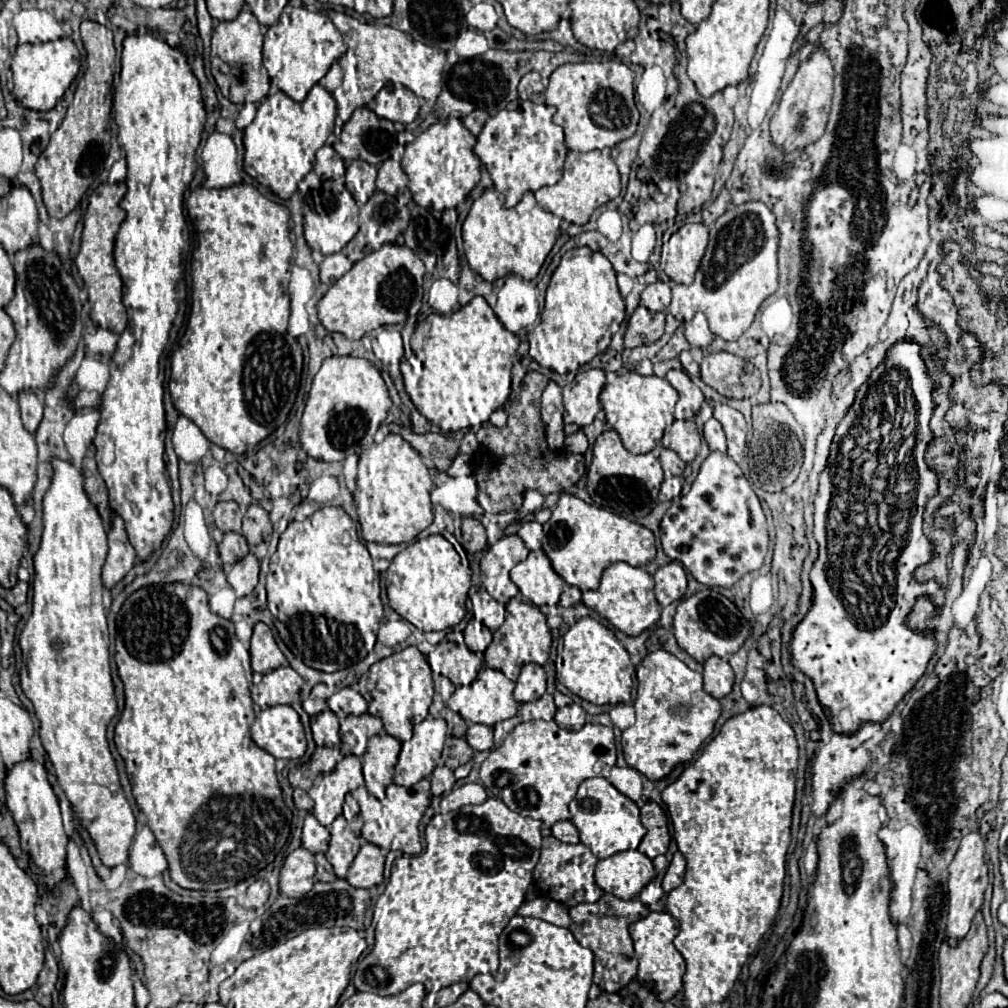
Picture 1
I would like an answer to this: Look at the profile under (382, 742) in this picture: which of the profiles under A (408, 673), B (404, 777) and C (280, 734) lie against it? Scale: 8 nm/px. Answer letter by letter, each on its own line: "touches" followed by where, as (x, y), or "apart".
A: touches (392, 736)
B: touches (396, 761)
C: apart

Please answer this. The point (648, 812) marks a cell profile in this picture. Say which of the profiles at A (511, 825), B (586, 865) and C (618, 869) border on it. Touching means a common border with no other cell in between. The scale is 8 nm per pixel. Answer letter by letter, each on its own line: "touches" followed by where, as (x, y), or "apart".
A: apart
B: apart
C: touches (644, 854)

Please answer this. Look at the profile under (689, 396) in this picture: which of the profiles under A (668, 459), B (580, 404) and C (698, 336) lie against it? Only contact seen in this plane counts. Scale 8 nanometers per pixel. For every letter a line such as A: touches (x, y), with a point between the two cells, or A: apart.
A: apart
B: apart
C: apart

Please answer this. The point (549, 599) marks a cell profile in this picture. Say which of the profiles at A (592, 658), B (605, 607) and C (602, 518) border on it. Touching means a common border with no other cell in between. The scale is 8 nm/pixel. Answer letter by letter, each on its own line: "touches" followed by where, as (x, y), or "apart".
A: apart
B: apart
C: touches (552, 566)

